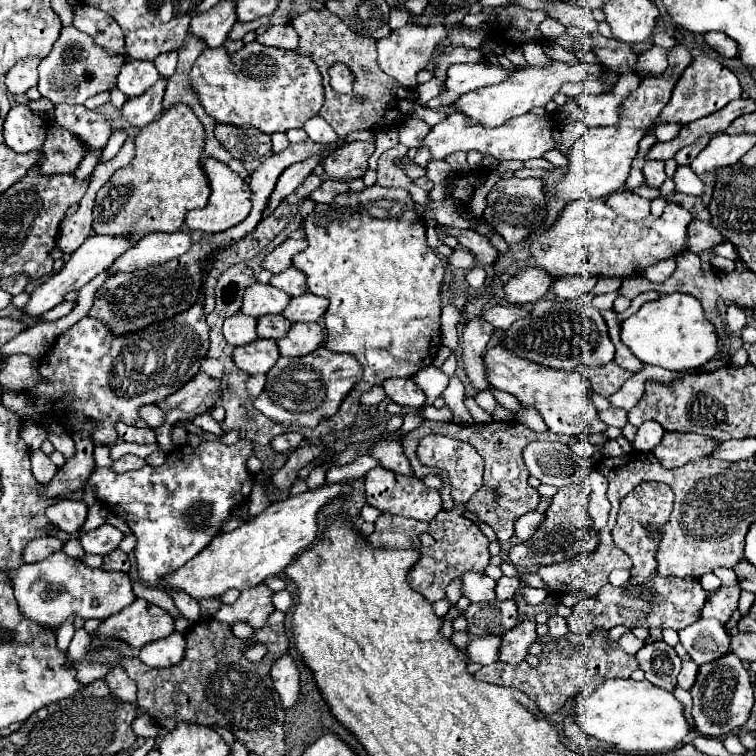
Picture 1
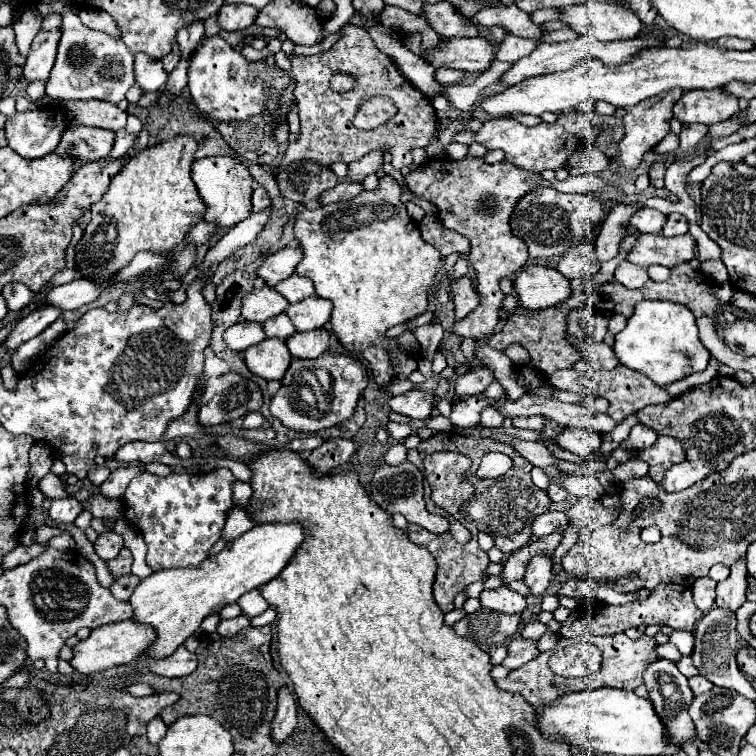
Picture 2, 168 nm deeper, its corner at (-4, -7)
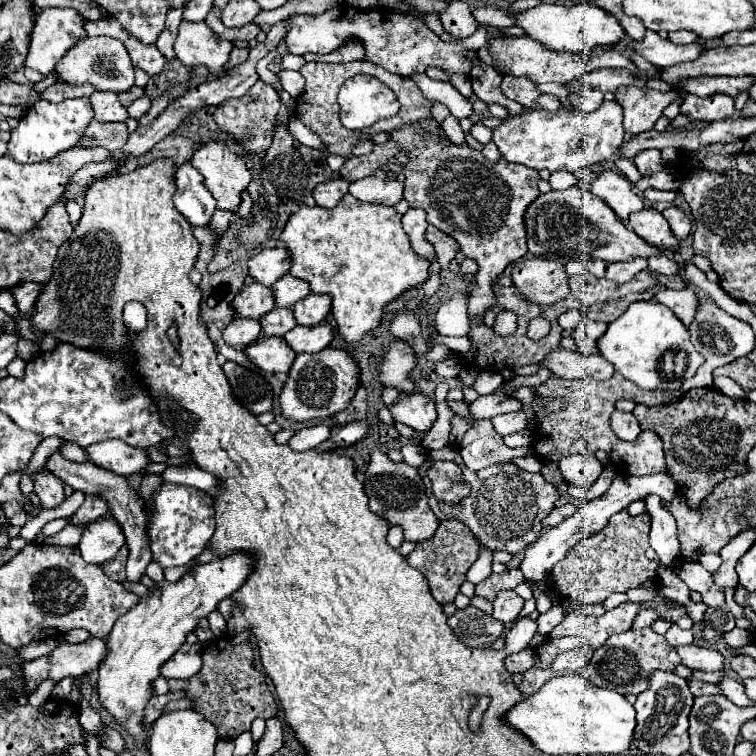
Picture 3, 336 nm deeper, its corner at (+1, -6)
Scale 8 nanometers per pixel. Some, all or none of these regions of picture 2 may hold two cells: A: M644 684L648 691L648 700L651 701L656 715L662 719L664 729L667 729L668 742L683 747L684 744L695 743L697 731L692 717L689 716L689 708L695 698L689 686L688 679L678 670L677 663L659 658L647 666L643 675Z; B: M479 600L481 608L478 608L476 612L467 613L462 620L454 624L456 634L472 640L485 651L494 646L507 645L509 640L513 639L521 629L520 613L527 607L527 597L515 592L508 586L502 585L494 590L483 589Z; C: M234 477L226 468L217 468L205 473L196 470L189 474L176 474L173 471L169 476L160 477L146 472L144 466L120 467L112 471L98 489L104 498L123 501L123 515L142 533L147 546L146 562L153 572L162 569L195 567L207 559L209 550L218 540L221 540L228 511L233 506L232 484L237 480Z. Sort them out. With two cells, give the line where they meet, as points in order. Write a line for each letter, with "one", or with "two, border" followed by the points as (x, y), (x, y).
A: one
B: two, border (481, 607), (484, 606), (504, 613), (519, 613)
C: two, border (144, 471), (136, 475), (127, 484), (120, 496), (121, 498)

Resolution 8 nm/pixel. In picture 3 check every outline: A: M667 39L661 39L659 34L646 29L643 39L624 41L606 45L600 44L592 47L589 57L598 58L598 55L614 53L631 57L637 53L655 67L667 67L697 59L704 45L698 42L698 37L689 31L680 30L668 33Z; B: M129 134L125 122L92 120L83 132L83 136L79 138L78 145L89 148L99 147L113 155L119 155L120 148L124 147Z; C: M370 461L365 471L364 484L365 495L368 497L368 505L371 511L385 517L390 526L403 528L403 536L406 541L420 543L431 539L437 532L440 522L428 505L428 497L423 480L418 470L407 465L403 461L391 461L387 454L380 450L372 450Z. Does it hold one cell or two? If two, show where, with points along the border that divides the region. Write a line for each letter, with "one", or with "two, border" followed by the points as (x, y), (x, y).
A: two, border (667, 38), (675, 44), (697, 41)
B: one
C: one

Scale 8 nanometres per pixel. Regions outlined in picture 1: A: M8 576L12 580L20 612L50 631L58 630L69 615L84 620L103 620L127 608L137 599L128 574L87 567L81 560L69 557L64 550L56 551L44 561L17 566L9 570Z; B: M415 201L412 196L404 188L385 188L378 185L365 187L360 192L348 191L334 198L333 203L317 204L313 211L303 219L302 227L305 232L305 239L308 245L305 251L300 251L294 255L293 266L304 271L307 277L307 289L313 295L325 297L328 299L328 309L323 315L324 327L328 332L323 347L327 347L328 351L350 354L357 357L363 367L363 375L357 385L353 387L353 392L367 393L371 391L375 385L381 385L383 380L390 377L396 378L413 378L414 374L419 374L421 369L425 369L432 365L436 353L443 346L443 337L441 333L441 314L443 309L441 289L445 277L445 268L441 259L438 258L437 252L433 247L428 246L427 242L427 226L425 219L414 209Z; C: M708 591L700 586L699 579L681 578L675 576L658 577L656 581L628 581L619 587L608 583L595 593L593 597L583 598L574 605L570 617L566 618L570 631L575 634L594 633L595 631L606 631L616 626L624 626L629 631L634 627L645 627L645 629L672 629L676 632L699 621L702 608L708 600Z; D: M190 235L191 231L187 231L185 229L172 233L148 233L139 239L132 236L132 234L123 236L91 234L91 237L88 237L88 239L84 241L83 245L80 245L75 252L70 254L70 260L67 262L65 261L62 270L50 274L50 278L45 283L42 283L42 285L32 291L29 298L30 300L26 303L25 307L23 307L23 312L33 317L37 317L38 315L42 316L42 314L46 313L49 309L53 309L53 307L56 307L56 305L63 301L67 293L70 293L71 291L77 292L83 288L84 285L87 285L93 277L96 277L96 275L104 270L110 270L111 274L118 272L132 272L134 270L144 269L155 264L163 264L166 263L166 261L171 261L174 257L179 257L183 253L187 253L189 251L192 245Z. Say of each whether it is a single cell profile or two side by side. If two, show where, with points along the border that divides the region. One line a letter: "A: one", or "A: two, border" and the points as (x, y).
A: one
B: one
C: one
D: two, border (138, 239), (109, 266), (109, 269)

